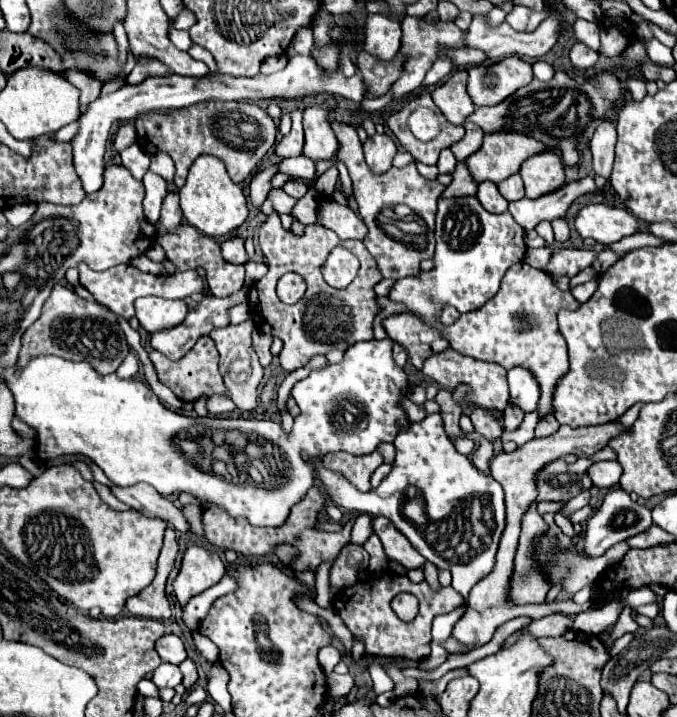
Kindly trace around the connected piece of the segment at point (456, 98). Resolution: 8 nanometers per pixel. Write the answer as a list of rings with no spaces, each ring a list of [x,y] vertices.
[[[459,68],[449,76],[445,84],[437,86],[431,92],[433,102],[451,124],[463,124],[467,116],[475,112],[475,104],[469,98],[465,84],[467,84],[467,70]]]

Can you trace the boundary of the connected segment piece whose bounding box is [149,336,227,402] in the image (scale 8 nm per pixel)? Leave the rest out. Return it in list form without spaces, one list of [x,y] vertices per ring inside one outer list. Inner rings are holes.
[[[202,336],[191,348],[189,354],[185,354],[179,360],[169,360],[161,352],[153,350],[149,354],[159,380],[173,390],[173,394],[183,402],[195,402],[199,396],[213,396],[213,394],[227,394],[227,388],[223,384],[223,378],[219,374],[219,353],[210,336]]]

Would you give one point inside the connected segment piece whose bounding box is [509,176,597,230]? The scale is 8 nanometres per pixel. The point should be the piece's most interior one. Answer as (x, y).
(527, 213)

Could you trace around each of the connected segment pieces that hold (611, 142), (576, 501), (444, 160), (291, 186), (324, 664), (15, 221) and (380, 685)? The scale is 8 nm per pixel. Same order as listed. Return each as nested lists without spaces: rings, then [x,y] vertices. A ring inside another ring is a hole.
[[[603,120],[591,142],[589,142],[589,148],[593,152],[593,168],[595,168],[595,174],[601,174],[601,176],[611,176],[611,168],[613,168],[613,148],[615,148],[615,142],[617,142],[617,132],[615,132],[615,124],[611,120]]]
[[[585,490],[585,492],[581,492],[579,496],[571,498],[571,500],[567,502],[567,506],[565,506],[561,512],[575,512],[575,510],[587,506],[587,504],[589,504],[589,490]]]
[[[445,148],[445,150],[441,152],[441,156],[439,156],[439,162],[437,162],[439,174],[453,174],[455,164],[457,164],[457,160],[455,160],[453,152],[451,152],[449,148]]]
[[[290,181],[283,186],[283,190],[289,194],[289,196],[293,196],[293,198],[299,200],[301,196],[305,196],[307,193],[308,186],[302,181]]]
[[[327,646],[327,648],[321,648],[319,652],[319,662],[321,662],[321,668],[325,670],[325,674],[333,672],[335,664],[341,660],[341,650],[337,650],[335,646]]]
[[[15,204],[13,208],[5,210],[5,216],[7,216],[7,222],[11,228],[17,228],[21,224],[25,224],[31,216],[33,216],[33,210],[35,210],[37,204]]]
[[[373,662],[369,665],[368,670],[373,681],[373,690],[376,695],[393,690],[393,682],[380,664]]]

